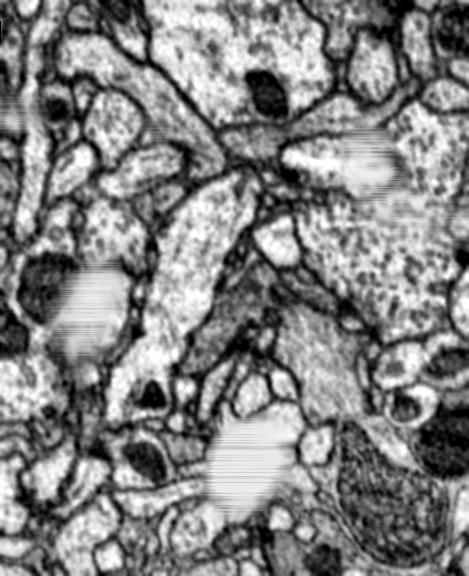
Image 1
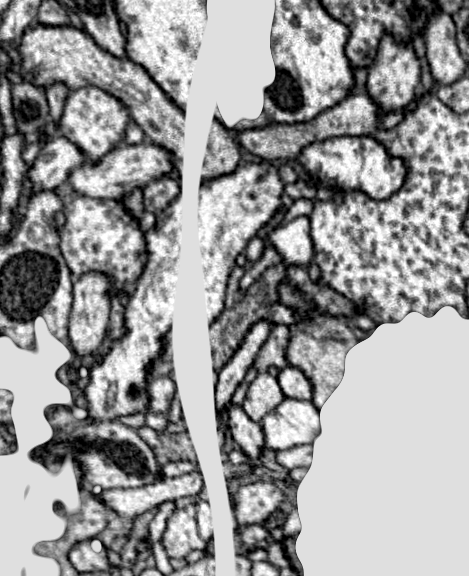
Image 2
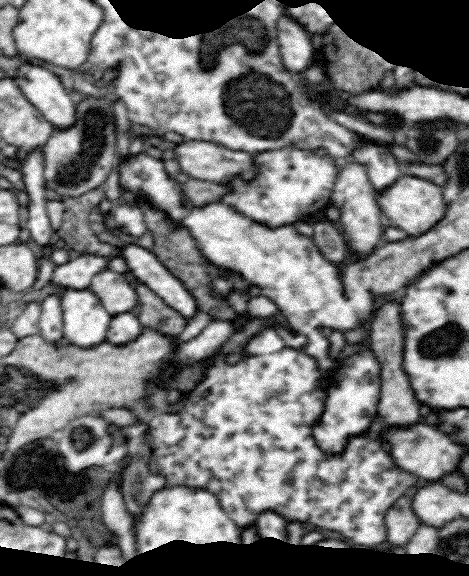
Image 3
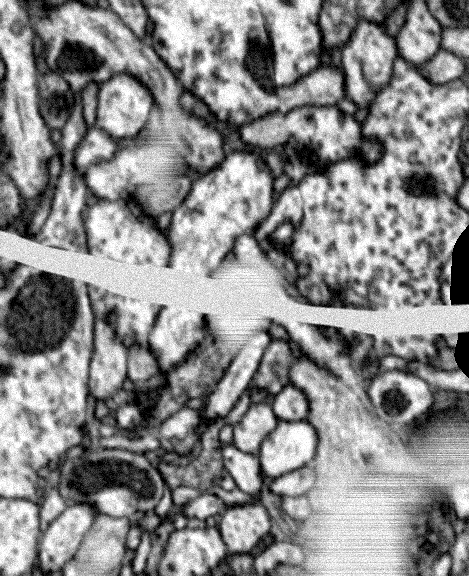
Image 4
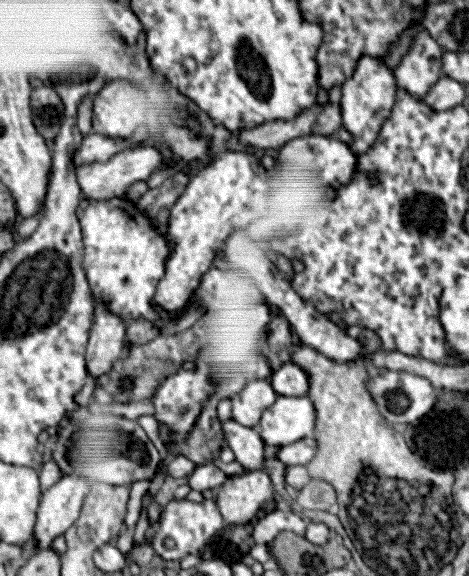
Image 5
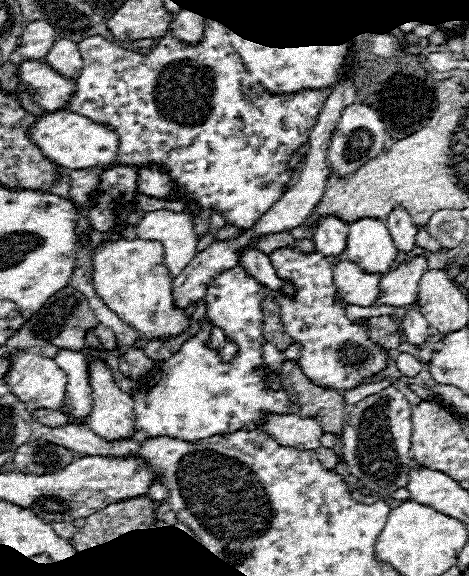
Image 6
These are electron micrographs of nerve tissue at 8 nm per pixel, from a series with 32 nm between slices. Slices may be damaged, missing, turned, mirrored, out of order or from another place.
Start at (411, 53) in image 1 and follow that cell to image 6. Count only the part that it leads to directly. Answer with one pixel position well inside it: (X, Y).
(50, 88)

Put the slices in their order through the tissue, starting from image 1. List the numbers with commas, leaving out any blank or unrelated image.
1, 2, 3, 4, 5, 6

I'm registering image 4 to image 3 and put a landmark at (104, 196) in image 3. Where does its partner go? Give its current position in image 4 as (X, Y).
(160, 454)

